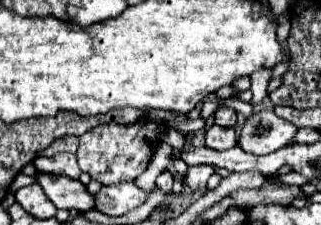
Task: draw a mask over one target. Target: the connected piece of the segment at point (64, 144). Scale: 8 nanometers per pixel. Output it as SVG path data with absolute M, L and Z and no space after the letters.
M64 136L64 138L54 140L46 150L40 150L38 154L40 156L50 156L50 154L56 154L56 152L72 152L72 154L76 154L76 150L78 150L78 138L76 136Z

